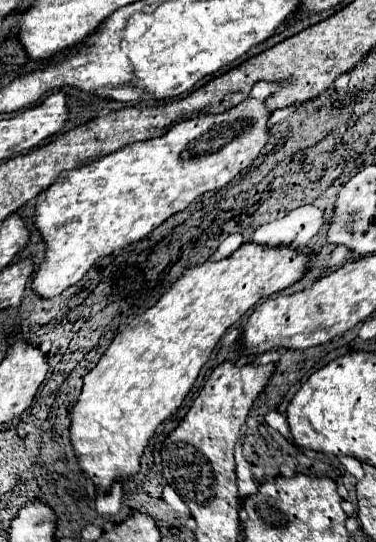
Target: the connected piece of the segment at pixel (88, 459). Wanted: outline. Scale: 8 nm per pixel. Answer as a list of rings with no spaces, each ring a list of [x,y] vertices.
[[[246,243],[222,261],[206,261],[188,269],[152,309],[134,317],[132,323],[112,339],[96,367],[84,377],[84,387],[78,403],[72,409],[70,425],[70,443],[74,447],[78,467],[92,479],[94,487],[106,493],[112,483],[130,479],[140,471],[140,457],[148,445],[148,439],[156,427],[182,405],[186,393],[192,389],[202,365],[208,361],[224,331],[258,301],[296,283],[304,275],[306,265],[306,251]]]

